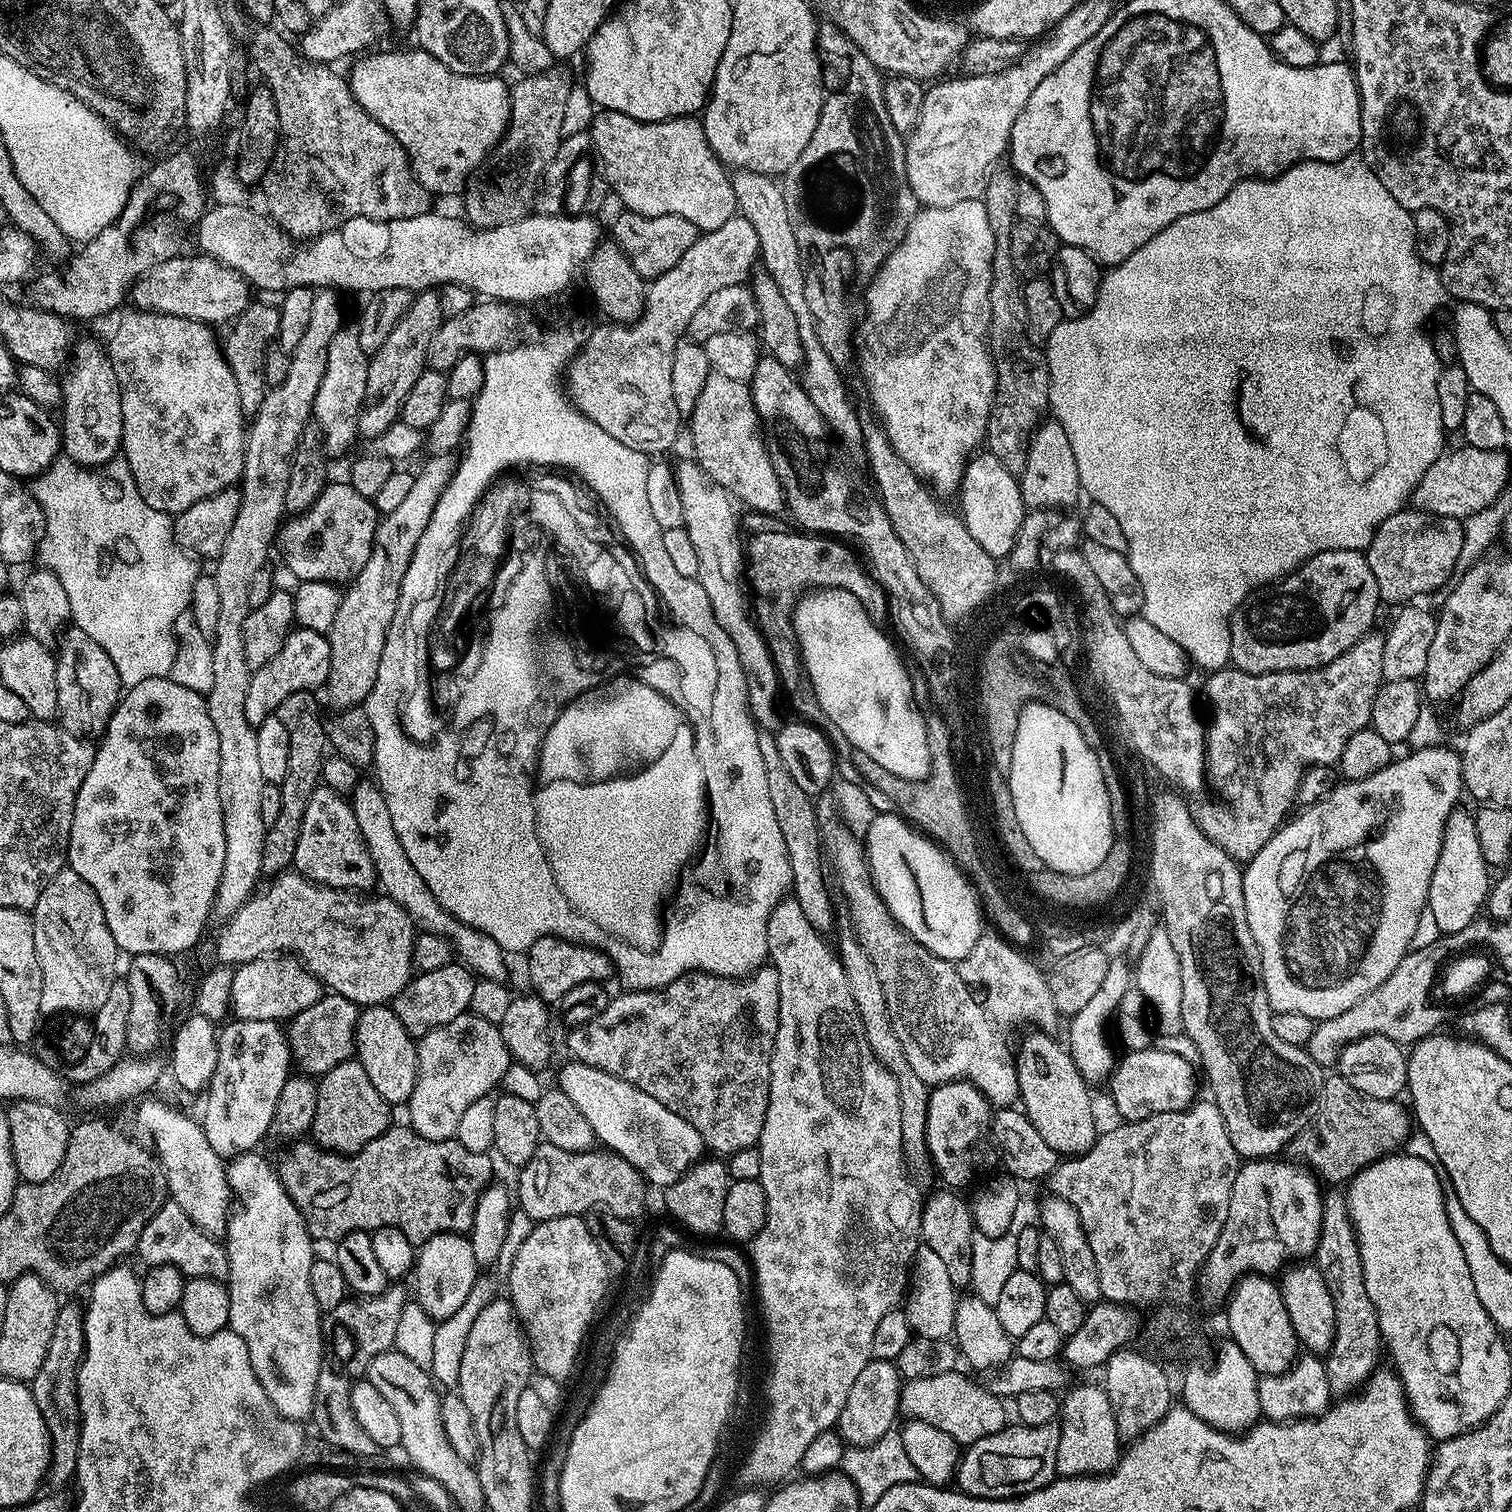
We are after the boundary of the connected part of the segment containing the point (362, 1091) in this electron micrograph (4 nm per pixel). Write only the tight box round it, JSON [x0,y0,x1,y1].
[310,1058,390,1154]

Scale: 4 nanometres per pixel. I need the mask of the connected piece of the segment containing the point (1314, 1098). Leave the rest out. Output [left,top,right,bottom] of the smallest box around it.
[1152,791,1326,1160]

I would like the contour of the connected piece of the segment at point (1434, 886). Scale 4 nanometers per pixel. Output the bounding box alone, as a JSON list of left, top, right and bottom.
[1428,810,1490,934]

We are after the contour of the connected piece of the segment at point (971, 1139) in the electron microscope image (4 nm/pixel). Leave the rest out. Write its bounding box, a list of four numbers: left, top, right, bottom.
[926,1080,998,1190]

